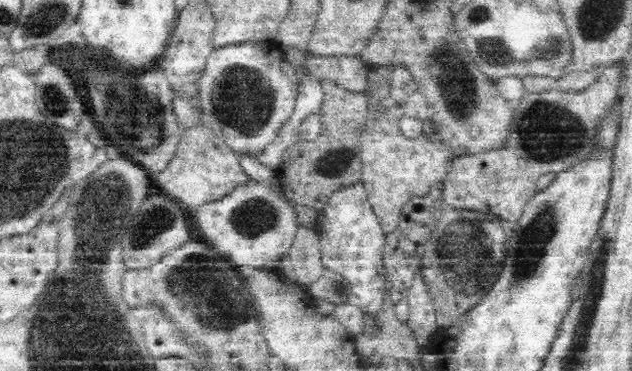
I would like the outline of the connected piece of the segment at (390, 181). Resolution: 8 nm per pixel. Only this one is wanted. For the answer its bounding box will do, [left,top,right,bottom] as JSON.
[362,114,454,235]

